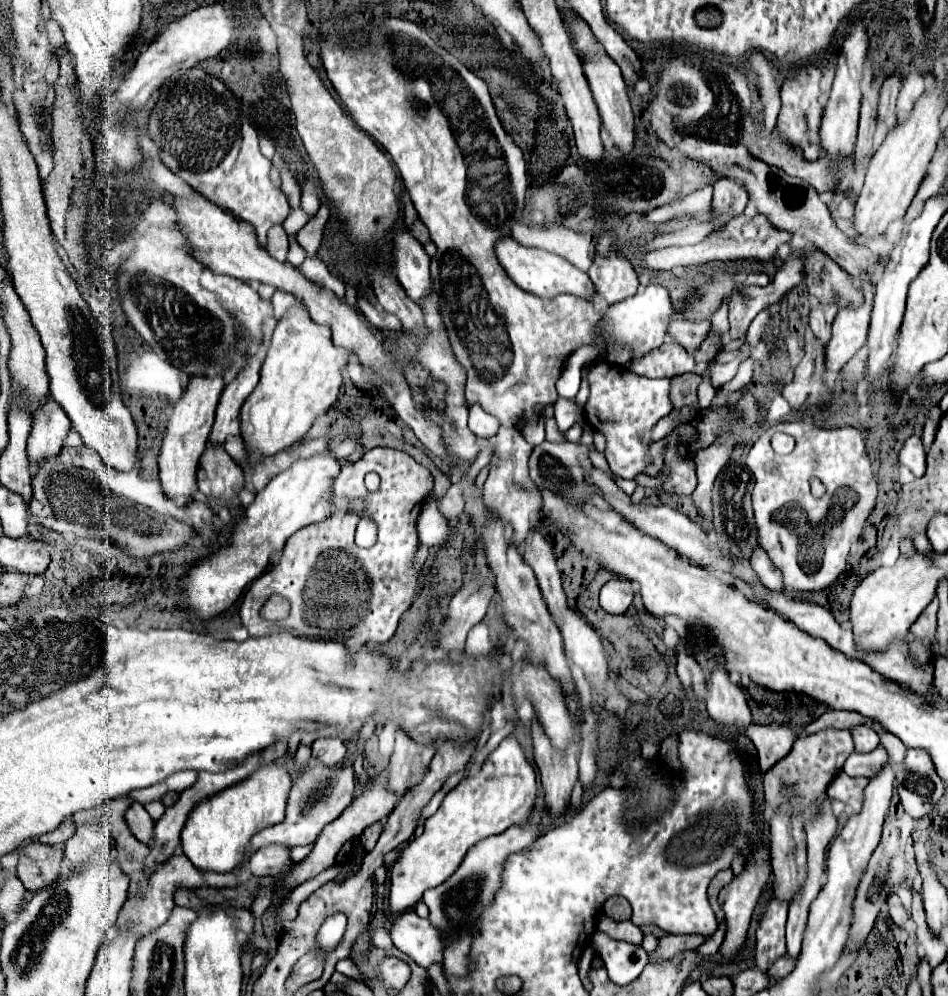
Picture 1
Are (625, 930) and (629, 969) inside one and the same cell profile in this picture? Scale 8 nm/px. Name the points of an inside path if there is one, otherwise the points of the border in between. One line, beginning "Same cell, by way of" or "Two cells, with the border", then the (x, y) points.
Two cells, with the border (598, 931), (604, 932), (604, 934), (607, 934), (614, 940), (629, 942), (636, 946), (642, 945)

